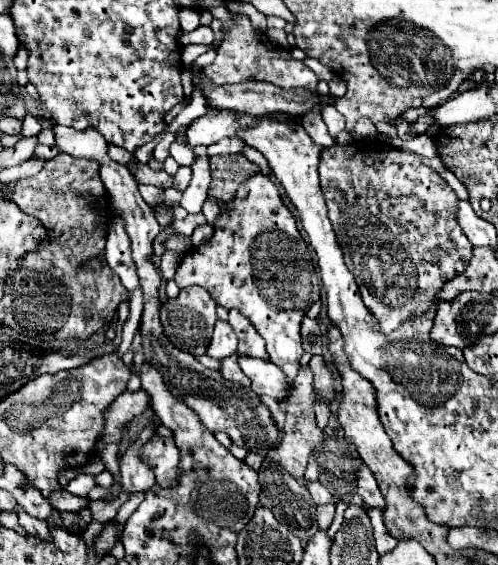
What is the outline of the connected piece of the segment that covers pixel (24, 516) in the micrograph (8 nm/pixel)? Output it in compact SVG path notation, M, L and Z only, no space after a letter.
M17 505L17 515L19 515L19 523L25 527L27 533L39 535L41 539L47 539L47 531L49 531L47 521L37 519L37 517L31 517L31 515L29 515L25 509L21 509L19 505Z

